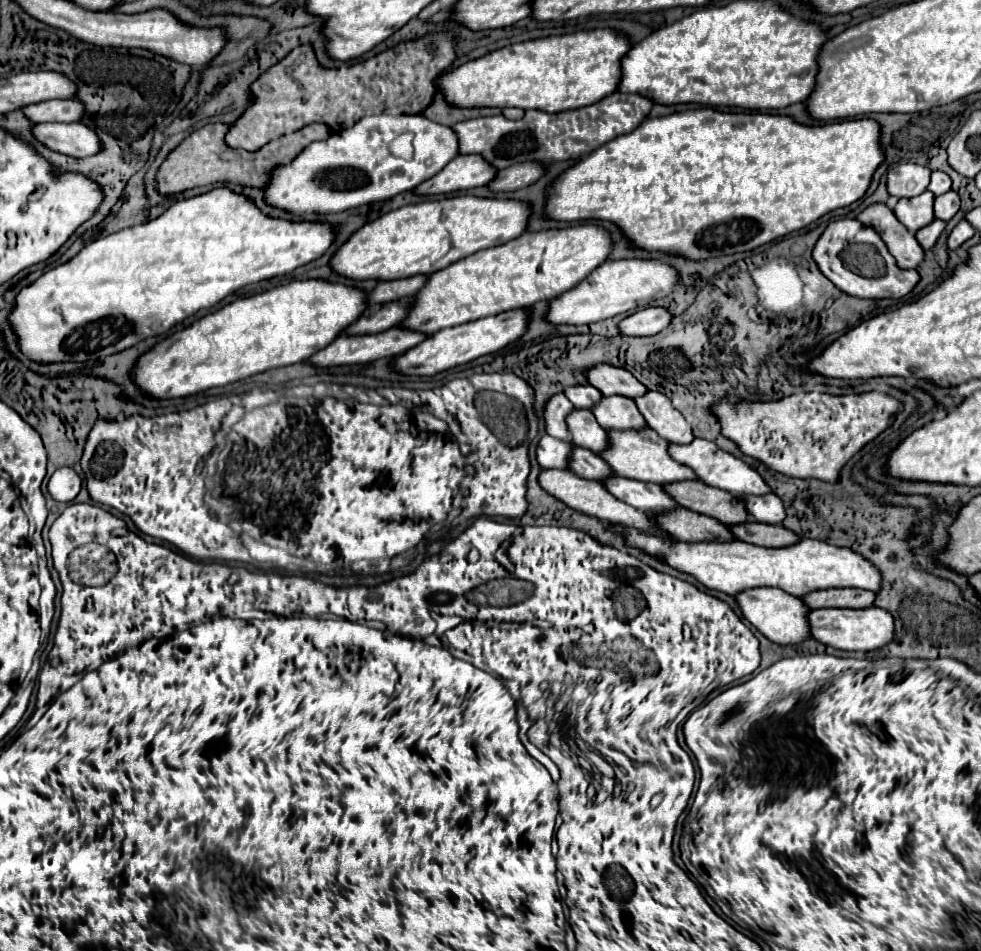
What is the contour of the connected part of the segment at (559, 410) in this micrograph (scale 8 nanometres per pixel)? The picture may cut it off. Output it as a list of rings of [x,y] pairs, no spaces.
[[[564,394],[552,396],[552,400],[546,404],[546,412],[544,412],[546,432],[548,432],[552,438],[570,440],[568,426],[566,426],[566,416],[568,416],[572,410],[574,410],[574,406],[572,406],[572,402],[570,402]]]

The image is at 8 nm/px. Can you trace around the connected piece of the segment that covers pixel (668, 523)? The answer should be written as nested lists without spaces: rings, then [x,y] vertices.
[[[676,508],[668,514],[656,516],[656,522],[662,530],[672,534],[676,540],[684,542],[730,542],[736,540],[736,536],[730,532],[730,528],[722,522],[716,522],[716,518],[708,518],[702,514],[696,514],[688,508]]]

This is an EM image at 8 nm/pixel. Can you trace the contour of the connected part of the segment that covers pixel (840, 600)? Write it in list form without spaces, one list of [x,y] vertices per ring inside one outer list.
[[[830,588],[806,594],[804,602],[810,608],[870,608],[874,604],[874,592],[858,588]]]

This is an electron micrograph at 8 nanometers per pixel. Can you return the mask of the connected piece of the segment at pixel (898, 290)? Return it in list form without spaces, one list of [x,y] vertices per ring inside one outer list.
[[[842,218],[830,222],[820,240],[814,246],[812,258],[816,260],[822,274],[842,292],[856,298],[902,298],[906,296],[920,280],[916,270],[902,270],[896,266],[894,256],[888,252],[882,238],[876,230],[864,226],[856,218]]]

